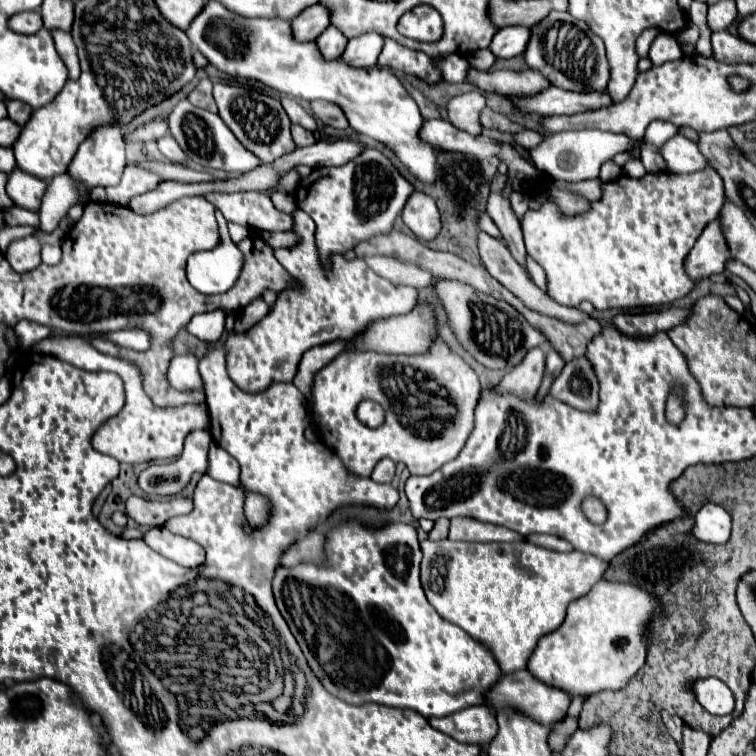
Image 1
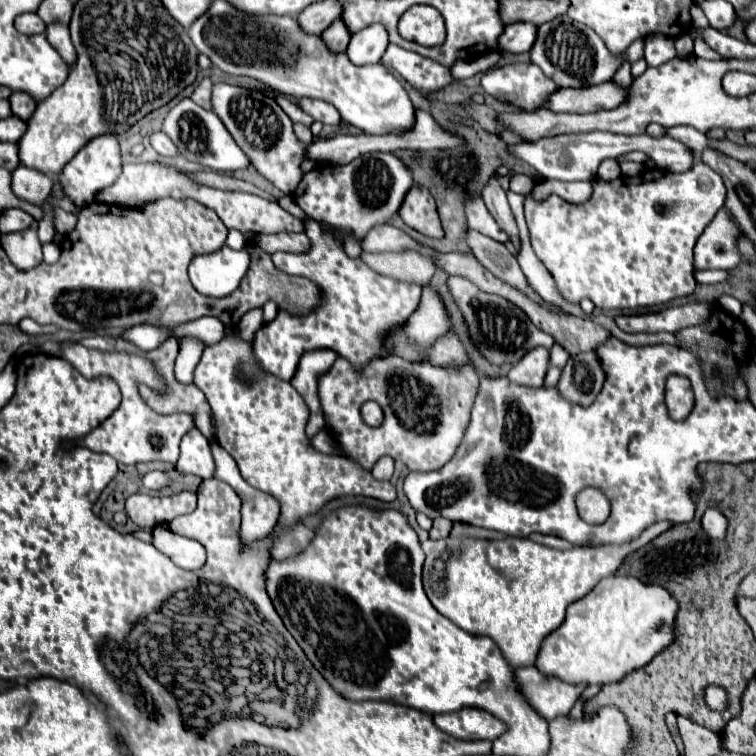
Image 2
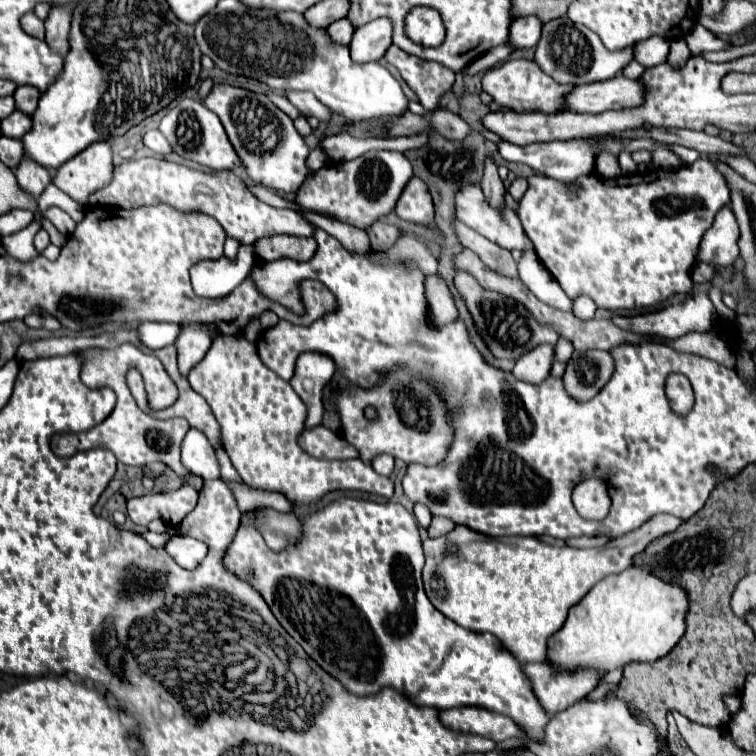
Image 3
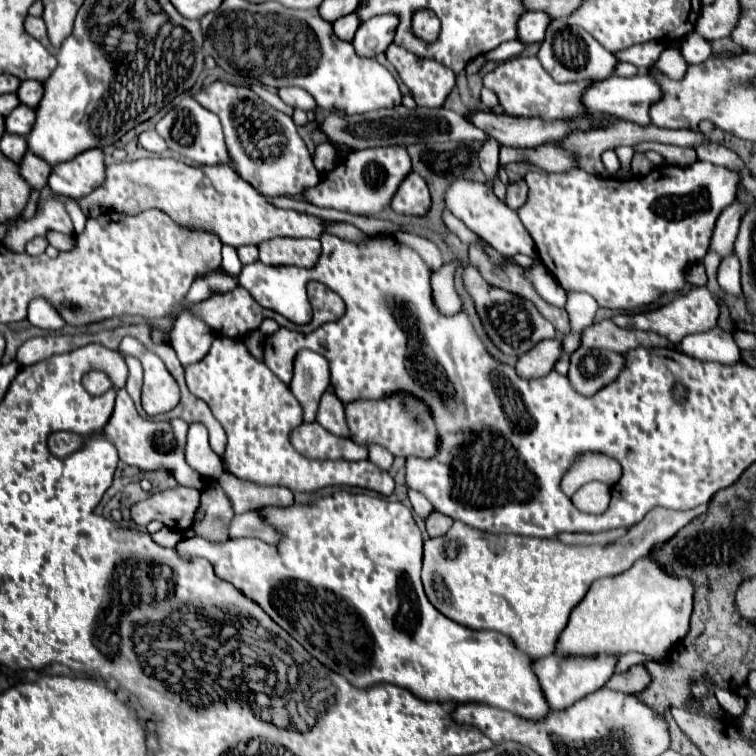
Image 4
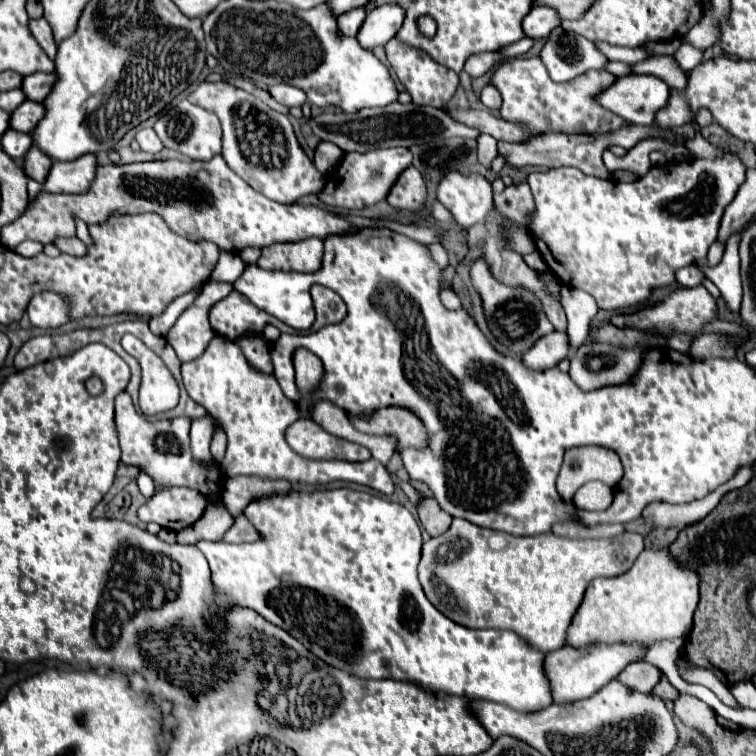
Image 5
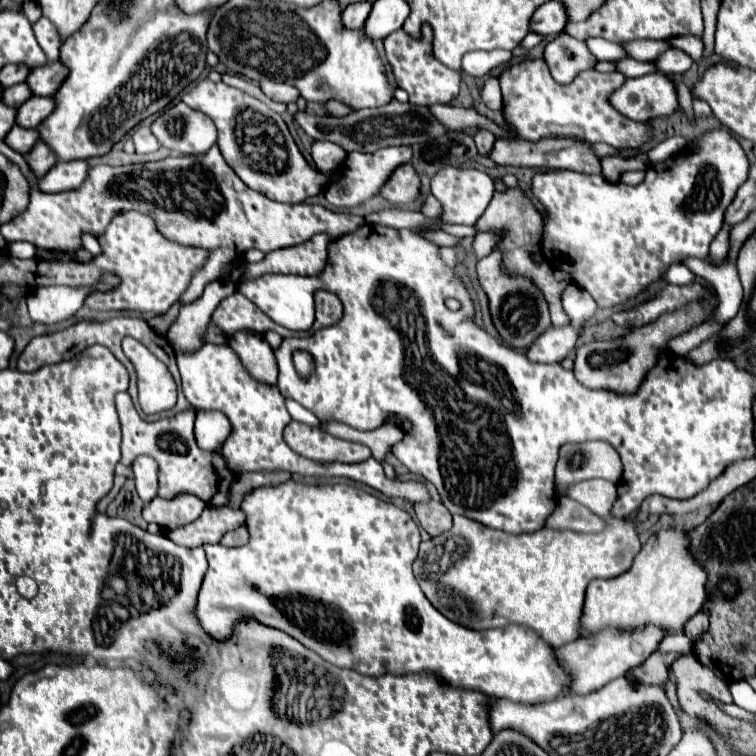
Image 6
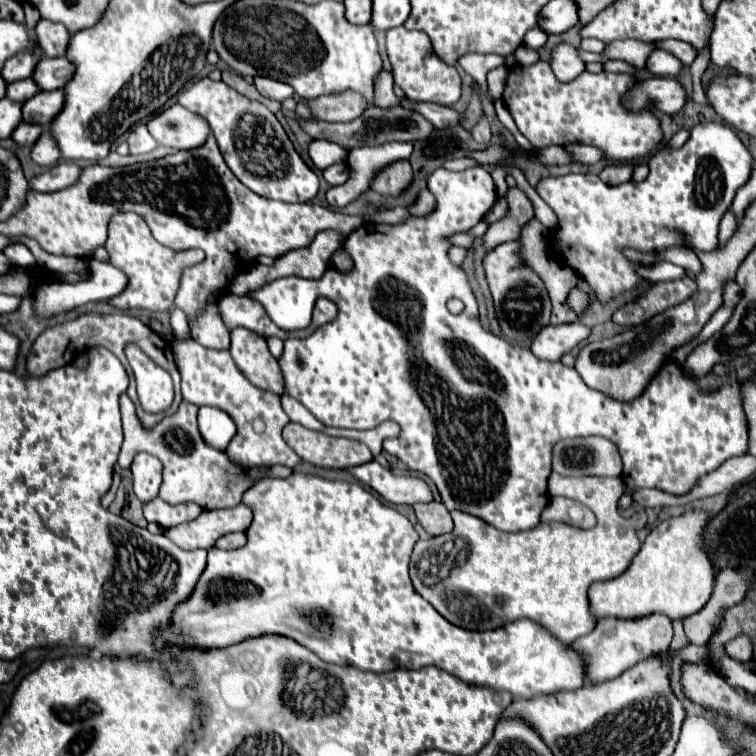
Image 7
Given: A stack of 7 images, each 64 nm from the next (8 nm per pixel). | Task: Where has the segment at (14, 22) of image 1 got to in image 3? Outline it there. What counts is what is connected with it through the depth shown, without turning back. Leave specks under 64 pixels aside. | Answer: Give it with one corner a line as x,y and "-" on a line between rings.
34,12
24,14
20,22
22,22
22,28
24,28
24,32
26,32
26,34
30,34
30,36
34,36
34,38
44,40
44,22
42,22

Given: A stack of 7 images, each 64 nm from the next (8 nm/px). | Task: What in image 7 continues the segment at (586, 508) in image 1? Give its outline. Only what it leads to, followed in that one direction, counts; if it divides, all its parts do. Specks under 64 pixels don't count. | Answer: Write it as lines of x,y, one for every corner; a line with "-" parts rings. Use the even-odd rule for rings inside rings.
552,472
548,478
548,492
586,504
598,518
596,526
582,530
564,522
540,522
528,532
504,534
472,514
452,510
452,534
464,538
470,546
466,562
456,566
444,582
430,588
422,584
412,568
410,578
418,594
448,622
466,630
494,630
504,622
530,618
566,644
592,632
596,628
596,618
590,612
590,584
620,576
640,550
636,530
632,530
628,520
616,514
616,504
626,492
626,484
622,478
562,476
-
610,512
616,514
614,520
610,520

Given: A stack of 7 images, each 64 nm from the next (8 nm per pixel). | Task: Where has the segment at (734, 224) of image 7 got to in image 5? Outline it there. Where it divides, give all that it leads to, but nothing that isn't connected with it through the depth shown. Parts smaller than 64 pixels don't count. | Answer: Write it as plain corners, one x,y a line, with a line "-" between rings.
716,240
708,250
708,266
716,266
722,260
722,254
724,254
724,244

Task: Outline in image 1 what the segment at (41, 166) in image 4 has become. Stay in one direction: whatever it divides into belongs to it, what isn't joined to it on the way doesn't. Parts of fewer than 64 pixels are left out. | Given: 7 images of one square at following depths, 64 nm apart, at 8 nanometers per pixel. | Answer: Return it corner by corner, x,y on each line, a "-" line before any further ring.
14,168
10,172
8,186
6,186
6,190
8,190
10,198
16,202
16,206
32,210
32,212
36,212
40,208
46,188
48,188
46,180
32,176
20,168

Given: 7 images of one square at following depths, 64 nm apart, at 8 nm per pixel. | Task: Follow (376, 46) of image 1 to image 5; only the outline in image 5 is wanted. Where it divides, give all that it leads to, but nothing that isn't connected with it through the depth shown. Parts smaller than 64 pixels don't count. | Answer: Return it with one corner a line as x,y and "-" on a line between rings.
380,4
366,16
356,38
368,50
372,50
374,46
384,46
388,38
396,36
402,22
404,8
400,4

